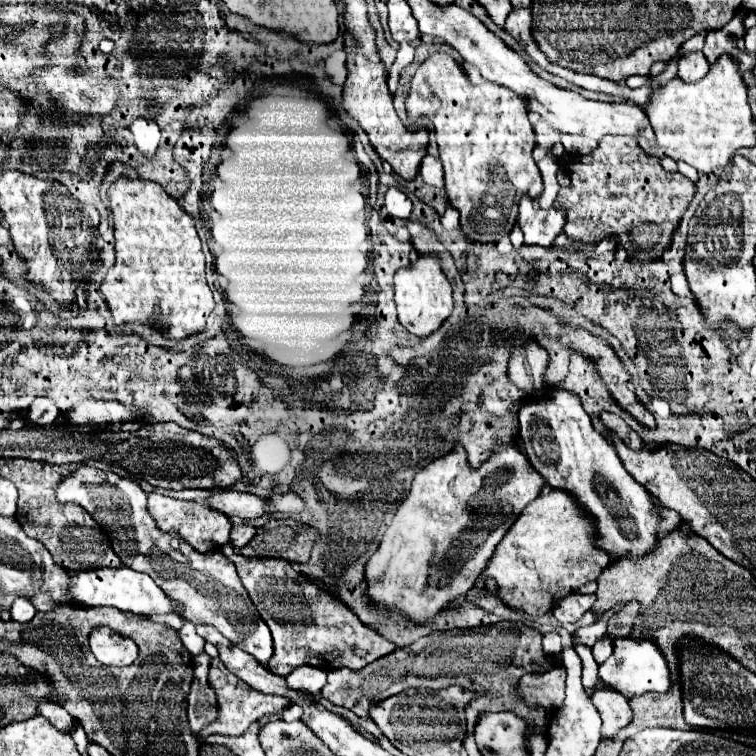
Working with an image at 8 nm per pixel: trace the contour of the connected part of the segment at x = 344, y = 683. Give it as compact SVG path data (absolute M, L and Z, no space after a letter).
M515 622L511 626L493 624L479 626L471 630L449 630L433 632L419 638L407 648L397 648L395 652L371 662L369 666L353 672L349 668L339 668L329 672L327 684L321 690L321 696L331 704L353 710L361 718L369 718L373 704L383 702L389 696L395 696L407 688L449 688L451 684L475 692L475 702L465 710L467 730L473 732L473 722L481 712L513 712L527 722L525 742L529 748L529 738L533 732L543 732L547 728L547 710L543 706L529 706L523 700L517 700L517 682L527 672L547 672L553 668L553 658L543 652L539 630Z

